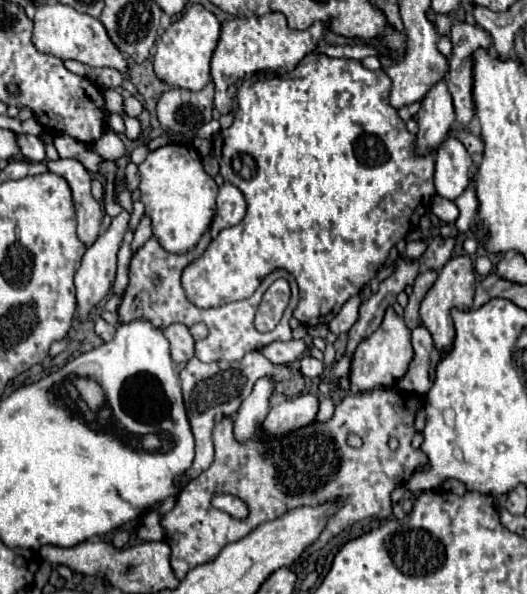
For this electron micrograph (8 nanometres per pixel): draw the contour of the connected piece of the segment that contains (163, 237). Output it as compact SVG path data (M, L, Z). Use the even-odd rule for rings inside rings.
M186 144L160 146L140 164L140 178L140 200L144 202L146 216L152 222L152 236L166 252L190 252L210 228L218 192L214 178L204 172L198 152Z

